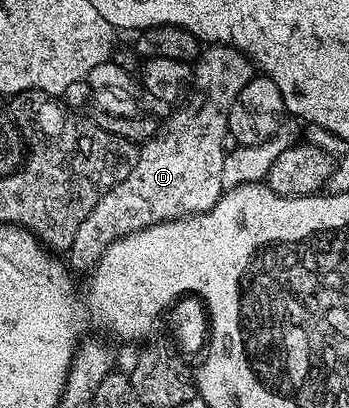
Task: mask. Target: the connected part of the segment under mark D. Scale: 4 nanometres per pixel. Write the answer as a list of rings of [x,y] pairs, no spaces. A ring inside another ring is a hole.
[[[210,45],[199,54],[192,67],[192,90],[185,102],[177,108],[179,111],[167,123],[161,124],[158,134],[139,146],[138,160],[132,173],[128,173],[128,177],[124,177],[120,185],[104,193],[104,197],[96,201],[92,213],[88,213],[84,221],[80,221],[80,229],[76,229],[76,237],[68,252],[71,268],[92,269],[97,265],[98,258],[108,249],[108,245],[112,245],[122,236],[162,223],[165,219],[185,219],[187,215],[199,215],[201,211],[207,211],[212,209],[212,205],[216,205],[224,190],[222,174],[224,157],[228,150],[230,107],[236,101],[240,89],[244,89],[244,85],[249,79],[255,78],[255,75],[255,64],[235,47]]]

